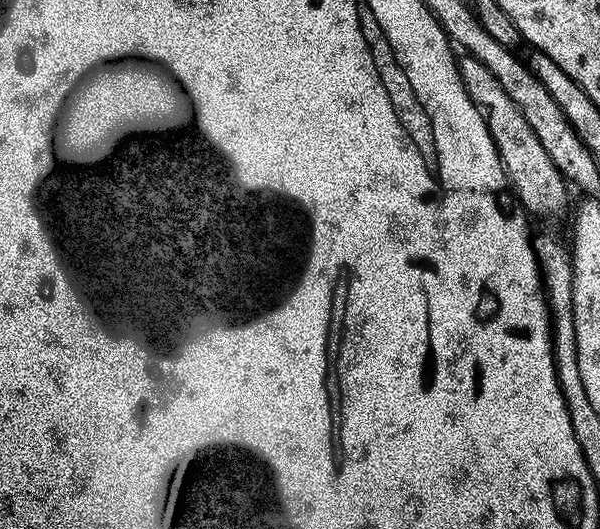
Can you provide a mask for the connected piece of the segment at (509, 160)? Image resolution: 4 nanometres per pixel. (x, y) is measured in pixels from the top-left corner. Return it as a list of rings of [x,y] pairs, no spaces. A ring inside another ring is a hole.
[[[465,55],[460,58],[459,68],[461,82],[467,95],[471,95],[471,99],[481,110],[483,119],[487,123],[489,134],[499,151],[499,159],[503,163],[505,176],[516,200],[532,216],[533,213],[537,217],[559,216],[569,205],[570,186],[559,171],[559,167],[555,167],[555,163],[551,163],[547,151],[543,151],[543,146],[539,144],[535,131],[531,131],[527,119],[523,119],[523,111],[519,111],[519,107],[515,107],[511,95],[507,95],[507,91],[503,91],[499,79],[495,79],[495,75],[491,75],[491,71],[487,71],[487,67],[483,67],[483,63]]]

